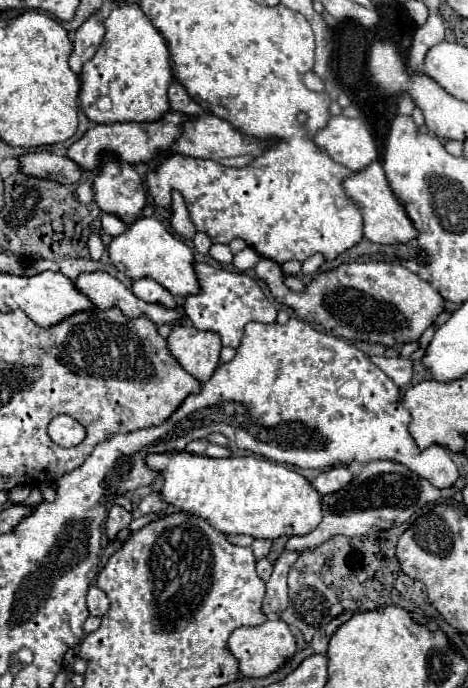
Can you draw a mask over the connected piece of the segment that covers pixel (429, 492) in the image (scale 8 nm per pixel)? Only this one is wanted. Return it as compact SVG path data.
M377 460L363 466L363 470L353 476L353 480L335 494L325 494L321 498L323 520L321 524L303 536L291 536L285 544L285 550L293 552L307 552L323 544L335 534L343 536L363 536L369 532L381 532L385 528L393 528L395 524L407 522L421 506L435 502L447 496L443 490L437 490L425 478L411 472L407 466L391 462L391 460Z

